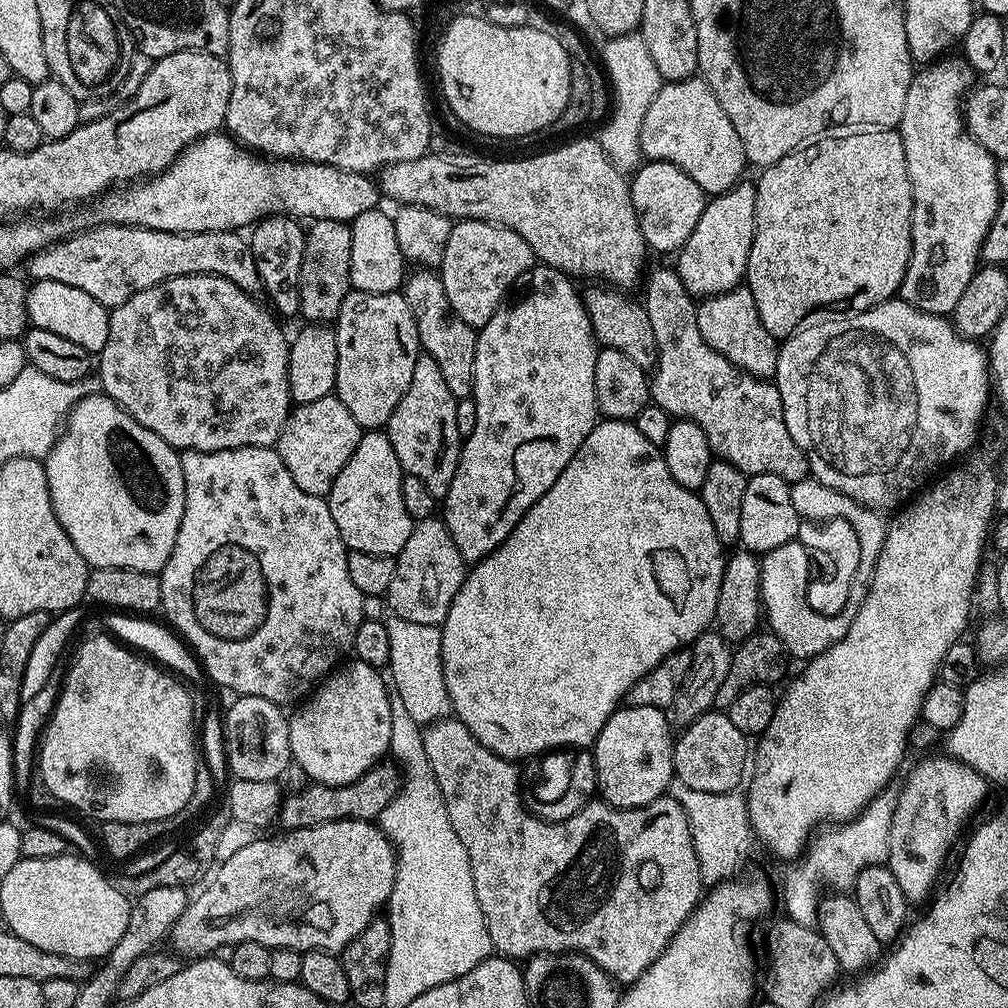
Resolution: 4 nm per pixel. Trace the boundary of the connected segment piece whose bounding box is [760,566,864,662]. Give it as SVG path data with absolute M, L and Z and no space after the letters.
M795 566L780 569L765 567L761 571L760 599L767 627L783 642L784 651L789 657L796 659L797 656L800 662L807 662L843 638L846 630L850 630L850 622L854 622L864 600L849 600L848 608L836 620L821 619L808 611L804 605L804 592L796 592L796 588L804 588L804 584L796 584Z

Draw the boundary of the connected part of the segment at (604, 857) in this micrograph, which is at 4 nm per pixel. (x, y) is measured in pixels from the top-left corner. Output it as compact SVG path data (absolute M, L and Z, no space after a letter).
M455 718L437 720L435 724L427 725L423 734L430 770L433 771L433 777L438 782L442 798L445 799L450 826L454 826L454 834L458 834L462 846L466 846L468 851L468 861L474 878L474 894L478 898L478 906L482 906L493 949L505 958L527 958L536 956L539 952L578 952L581 956L593 960L617 985L633 984L664 953L668 943L702 899L698 854L694 850L690 822L684 807L668 794L641 808L614 808L611 804L605 804L603 799L596 798L570 818L551 822L541 820L540 817L532 815L524 805L522 779L520 780L520 772L516 769L519 767L513 761L494 754L494 750L486 750L486 746L482 746L482 742L478 742L478 738L474 738L474 734L466 730L462 721Z

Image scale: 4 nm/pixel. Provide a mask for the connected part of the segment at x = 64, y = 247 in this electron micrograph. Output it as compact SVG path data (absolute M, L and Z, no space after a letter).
M101 223L100 228L92 228L89 232L69 234L62 240L57 240L32 253L26 261L29 281L53 280L54 282L66 282L66 286L78 286L78 290L86 290L90 298L94 298L109 310L117 308L122 302L126 302L134 294L146 290L150 286L160 284L172 276L221 276L230 282L234 282L243 292L253 294L261 291L258 278L258 266L254 266L254 254L251 243L244 240L239 231L235 232L163 232L162 230L150 230L139 228L129 224Z

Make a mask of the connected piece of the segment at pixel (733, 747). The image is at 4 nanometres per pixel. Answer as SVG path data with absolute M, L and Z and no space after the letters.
M727 711L702 714L681 732L684 733L675 737L672 749L674 776L679 783L690 786L690 790L706 790L710 794L734 792L741 787L750 764L750 740L730 722Z

